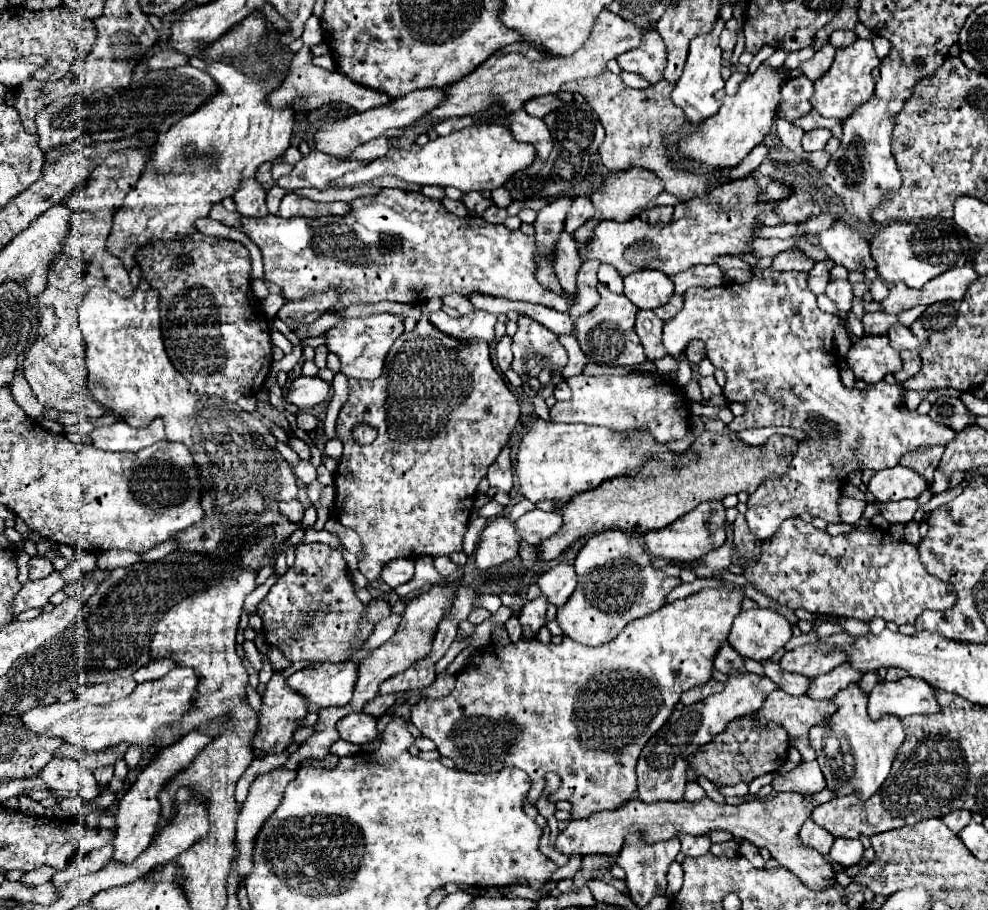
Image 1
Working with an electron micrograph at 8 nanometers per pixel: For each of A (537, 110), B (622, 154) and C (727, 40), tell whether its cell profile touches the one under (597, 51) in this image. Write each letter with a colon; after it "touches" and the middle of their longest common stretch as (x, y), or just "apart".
A: touches (537, 97)
B: touches (582, 78)
C: apart

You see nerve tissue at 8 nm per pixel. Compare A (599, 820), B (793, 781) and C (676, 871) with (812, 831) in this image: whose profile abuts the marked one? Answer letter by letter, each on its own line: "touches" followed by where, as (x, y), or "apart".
A: touches (807, 845)
B: apart
C: apart

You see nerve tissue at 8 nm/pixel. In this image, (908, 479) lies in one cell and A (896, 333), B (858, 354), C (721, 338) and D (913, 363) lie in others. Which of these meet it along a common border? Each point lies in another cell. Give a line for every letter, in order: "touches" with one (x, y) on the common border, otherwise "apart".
A: apart
B: apart
C: touches (887, 468)
D: apart

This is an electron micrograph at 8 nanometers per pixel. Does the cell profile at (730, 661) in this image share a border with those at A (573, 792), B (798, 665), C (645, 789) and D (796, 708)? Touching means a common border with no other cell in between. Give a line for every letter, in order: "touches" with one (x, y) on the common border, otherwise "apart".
A: touches (716, 653)
B: apart
C: touches (736, 670)
D: apart

